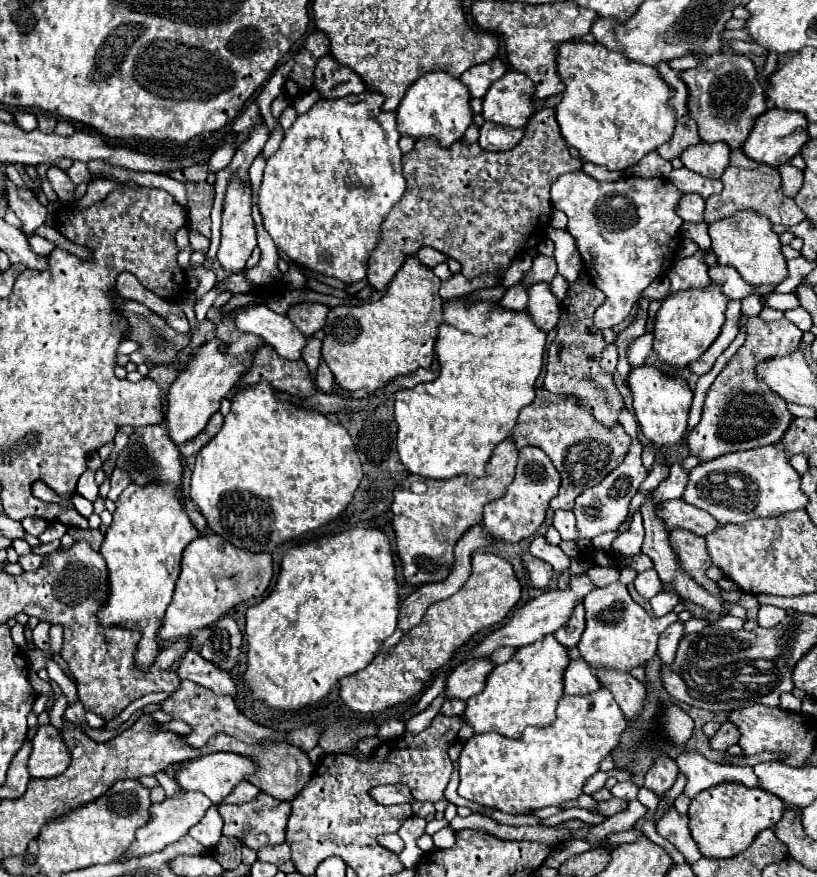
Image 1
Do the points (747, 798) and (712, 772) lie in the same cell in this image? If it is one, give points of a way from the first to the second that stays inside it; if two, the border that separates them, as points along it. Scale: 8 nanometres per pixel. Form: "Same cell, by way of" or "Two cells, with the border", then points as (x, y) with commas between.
Two cells, with the border (691, 798), (720, 783), (736, 782), (749, 788), (759, 786)

